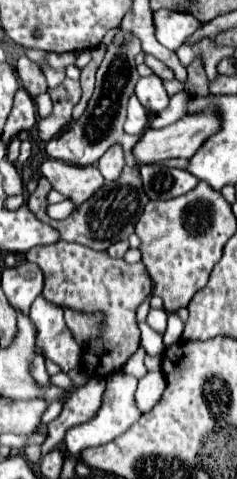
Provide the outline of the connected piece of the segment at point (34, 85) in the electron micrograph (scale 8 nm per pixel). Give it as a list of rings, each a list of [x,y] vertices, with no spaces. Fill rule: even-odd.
[[[24,55],[16,63],[16,75],[20,77],[22,87],[28,91],[30,97],[36,97],[36,95],[48,91],[46,77],[44,77],[42,69],[36,63],[32,63],[28,57],[24,57]]]

